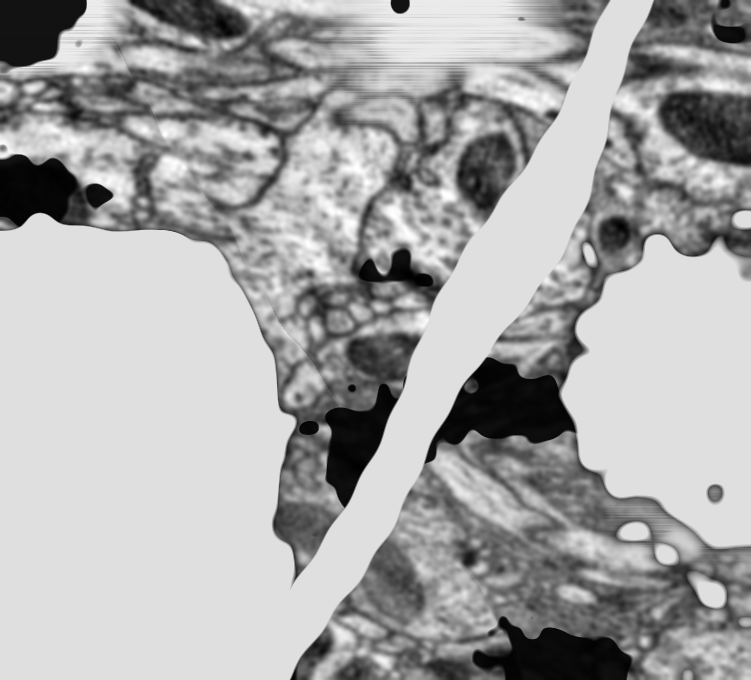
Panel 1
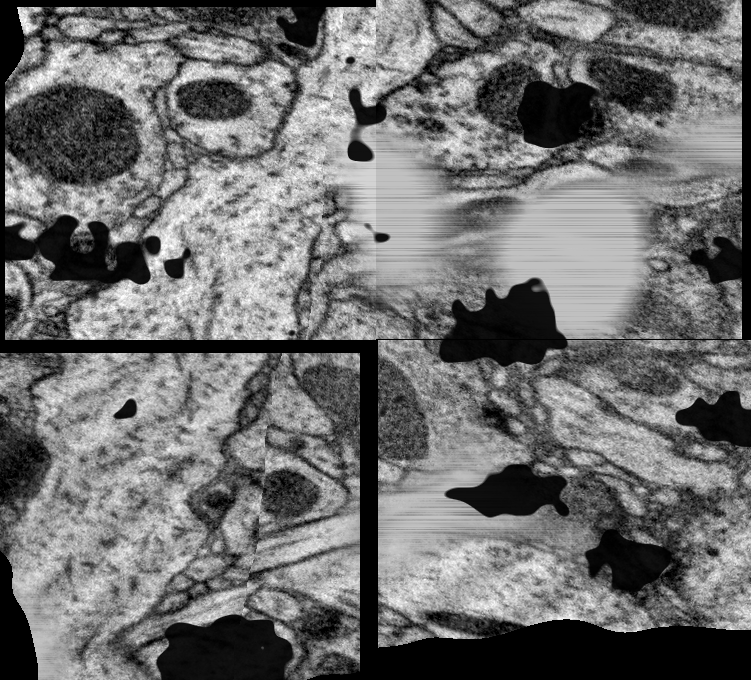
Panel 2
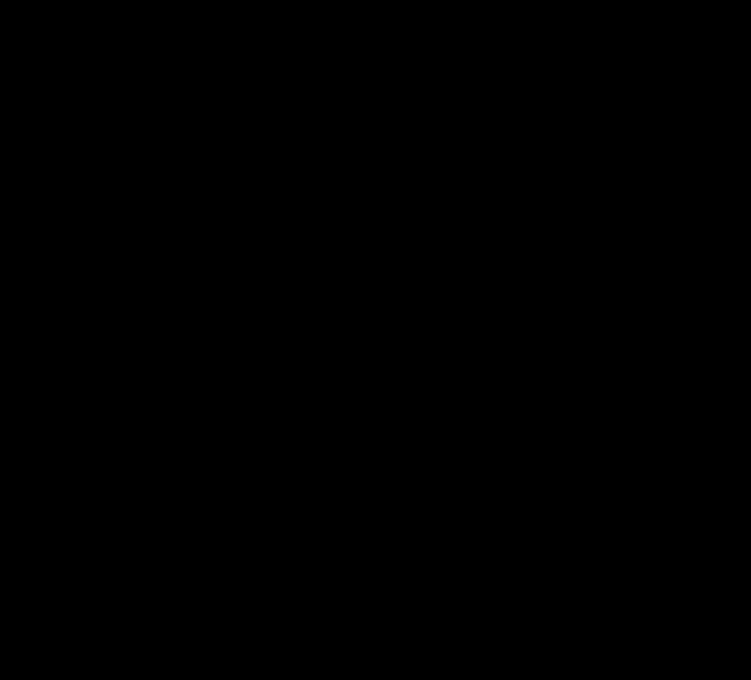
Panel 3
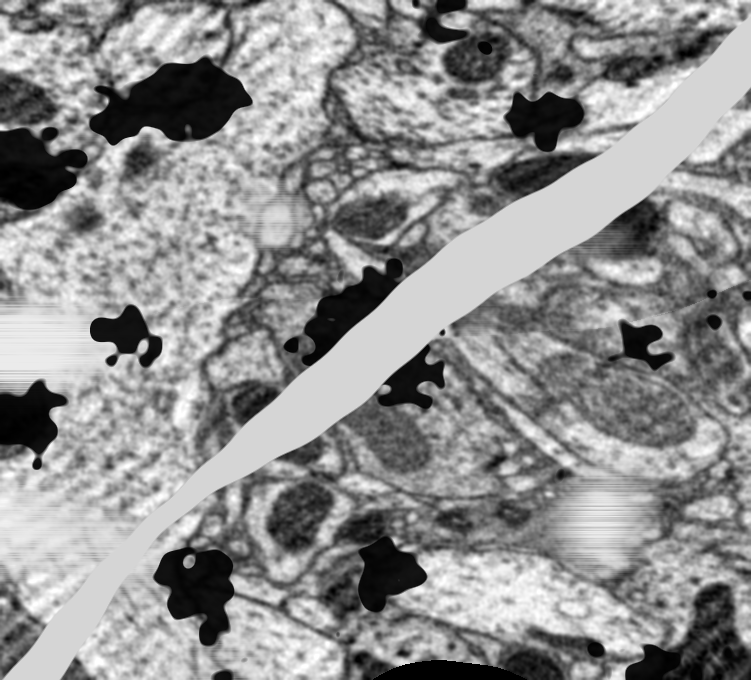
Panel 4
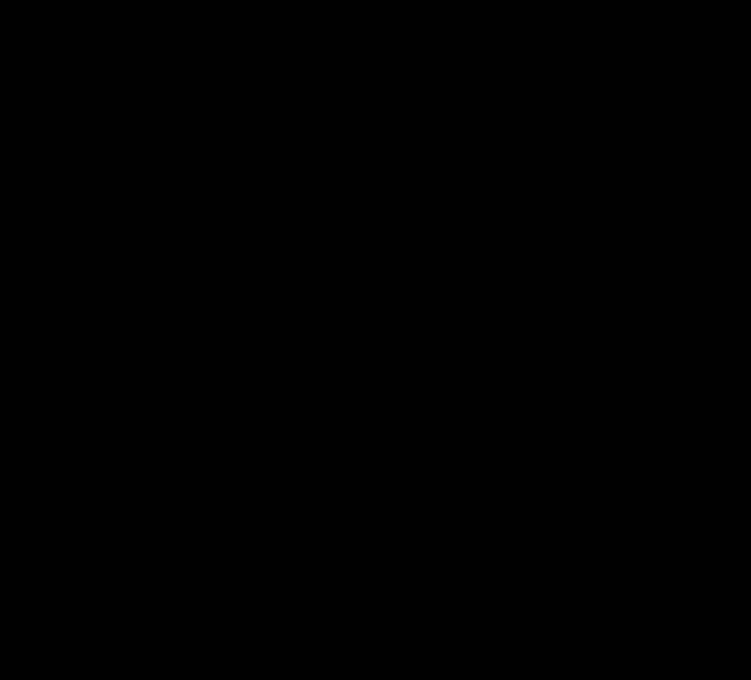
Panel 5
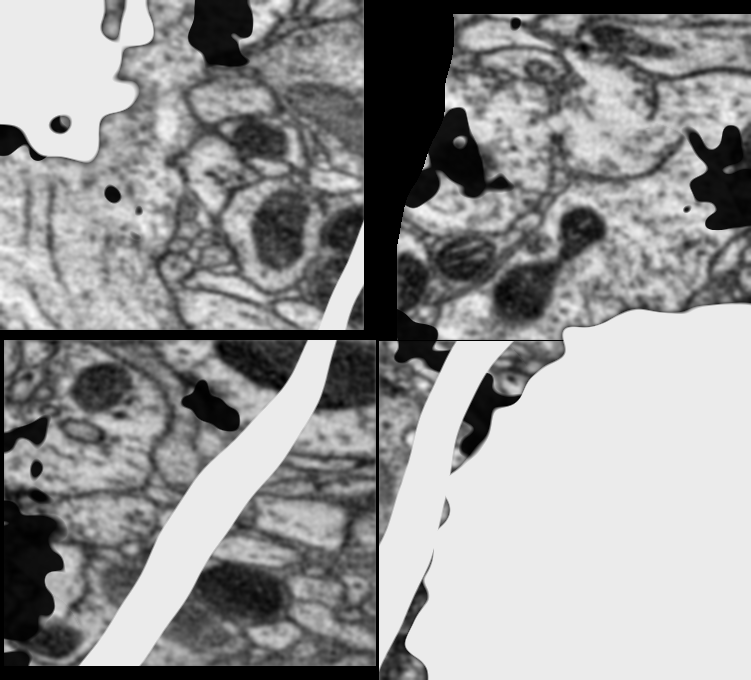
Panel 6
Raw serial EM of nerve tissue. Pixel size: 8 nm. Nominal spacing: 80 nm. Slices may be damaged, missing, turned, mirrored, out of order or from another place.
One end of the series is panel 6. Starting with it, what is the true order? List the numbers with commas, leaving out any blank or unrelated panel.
6, 4, 1, 2

